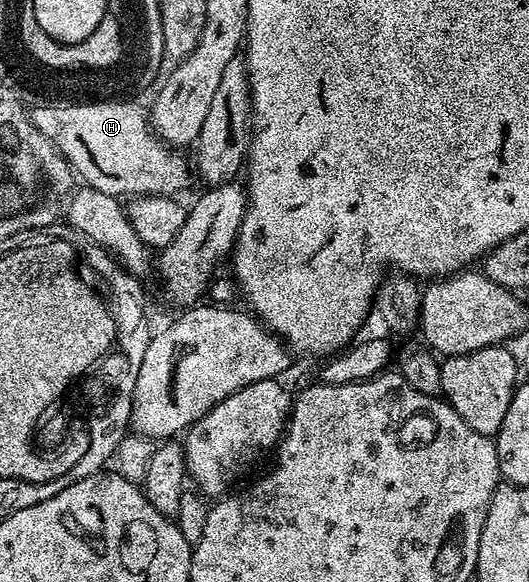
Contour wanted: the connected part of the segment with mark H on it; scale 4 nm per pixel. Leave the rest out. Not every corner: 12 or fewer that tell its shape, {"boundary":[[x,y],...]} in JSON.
{"boundary":[[135,100],[43,109],[85,186],[180,195],[194,177]]}

